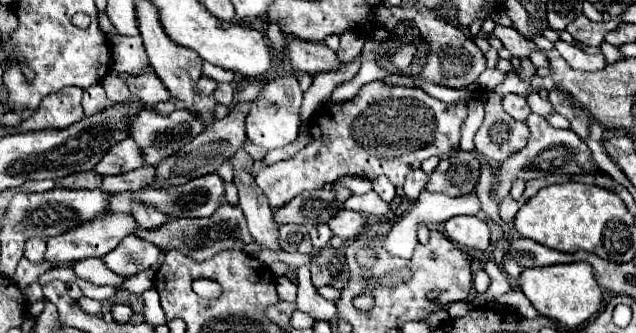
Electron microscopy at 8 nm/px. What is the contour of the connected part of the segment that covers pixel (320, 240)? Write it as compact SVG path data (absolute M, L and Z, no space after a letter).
M316 225L310 229L310 237L312 237L312 249L314 251L320 251L328 245L330 237L332 237L332 231L328 225Z

